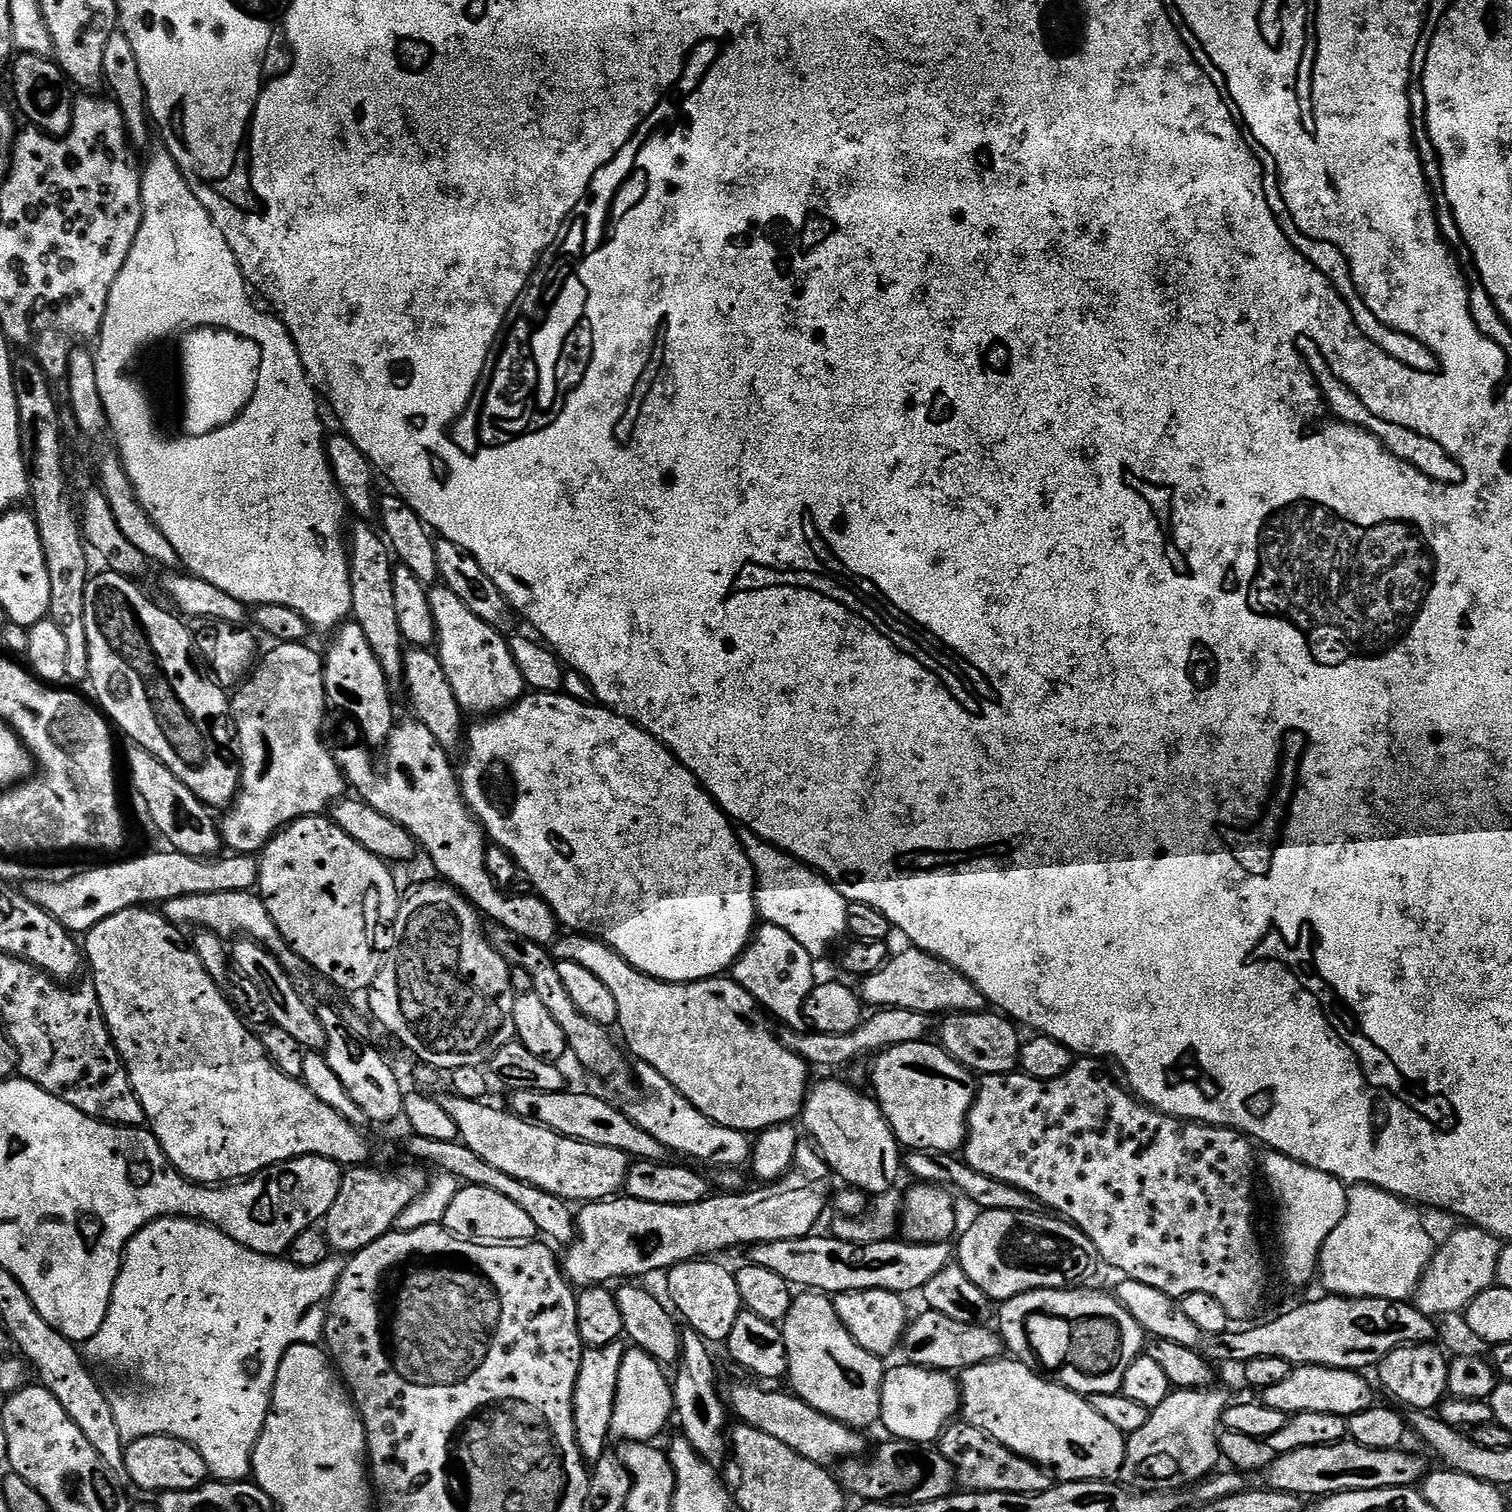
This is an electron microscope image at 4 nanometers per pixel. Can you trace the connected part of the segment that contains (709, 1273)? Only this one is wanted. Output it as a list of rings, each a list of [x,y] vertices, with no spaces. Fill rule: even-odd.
[[[708,1258],[688,1260],[684,1264],[676,1264],[667,1269],[668,1292],[672,1295],[670,1304],[682,1317],[683,1323],[692,1328],[703,1340],[709,1342],[727,1341],[730,1330],[734,1330],[734,1322],[742,1311],[736,1277],[727,1272],[720,1264],[711,1264]]]

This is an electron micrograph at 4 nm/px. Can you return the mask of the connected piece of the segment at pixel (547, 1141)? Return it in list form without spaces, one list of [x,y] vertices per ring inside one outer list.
[[[455,1094],[439,1097],[442,1110],[454,1118],[454,1126],[460,1131],[459,1139],[482,1162],[490,1162],[494,1170],[510,1174],[523,1184],[533,1184],[565,1202],[577,1200],[583,1206],[597,1200],[613,1199],[623,1189],[630,1157],[622,1150],[610,1150],[610,1146],[594,1146],[569,1136],[558,1134],[549,1128],[526,1122],[511,1110],[504,1112],[484,1100],[471,1100]]]

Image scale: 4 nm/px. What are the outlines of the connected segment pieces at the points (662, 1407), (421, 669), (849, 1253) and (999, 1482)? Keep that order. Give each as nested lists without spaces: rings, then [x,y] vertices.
[[[639,1350],[624,1353],[622,1370],[618,1374],[616,1409],[612,1419],[612,1436],[620,1442],[652,1442],[674,1416],[673,1385],[664,1377],[660,1361]]]
[[[424,646],[409,647],[404,653],[402,684],[403,687],[408,687],[408,700],[412,703],[411,715],[427,726],[430,734],[438,738],[438,742],[448,753],[455,753],[455,748],[459,744],[461,747],[466,736],[466,716],[458,706],[458,698],[454,698],[454,690],[450,690],[450,681],[446,679],[446,670],[442,670],[439,655]]]
[[[813,1234],[802,1238],[786,1238],[786,1242],[753,1244],[750,1252],[751,1263],[766,1270],[774,1270],[774,1274],[786,1278],[793,1289],[821,1294],[865,1292],[875,1288],[916,1294],[954,1260],[954,1248],[948,1242],[914,1244],[903,1238],[893,1238],[873,1244],[851,1244],[831,1234]]]
[[[953,1422],[944,1429],[938,1451],[954,1466],[959,1483],[969,1492],[1017,1492],[1030,1494],[1051,1488],[1054,1480],[1040,1465],[1014,1454],[982,1430],[963,1422]]]

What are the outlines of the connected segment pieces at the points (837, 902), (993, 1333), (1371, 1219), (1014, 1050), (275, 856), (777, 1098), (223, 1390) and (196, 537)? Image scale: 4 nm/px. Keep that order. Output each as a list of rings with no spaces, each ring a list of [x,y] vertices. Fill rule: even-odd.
[[[741,827],[738,835],[756,875],[756,910],[759,919],[786,930],[794,942],[802,942],[802,946],[806,946],[813,958],[820,958],[840,935],[849,931],[847,910],[850,901],[838,894],[833,881],[825,880],[819,872],[807,864],[801,864],[788,852],[767,844],[749,828]]]
[[[924,1310],[920,1317],[913,1319],[904,1331],[902,1352],[905,1352],[907,1363],[917,1364],[920,1368],[937,1368],[939,1372],[959,1374],[965,1368],[979,1364],[990,1364],[1001,1359],[1006,1349],[999,1331],[985,1324],[963,1324],[948,1318],[944,1314]]]
[[[1351,1185],[1346,1214],[1342,1214],[1342,1222],[1334,1226],[1320,1251],[1318,1280],[1324,1283],[1323,1291],[1350,1298],[1411,1301],[1434,1251],[1420,1212],[1419,1207],[1381,1188]]]
[[[996,1010],[983,1012],[954,1012],[943,1017],[938,1043],[955,1058],[963,1068],[973,1074],[1007,1076],[1020,1066],[1021,1029],[1007,1016]]]
[[[327,815],[307,816],[280,829],[259,857],[258,895],[282,938],[305,965],[317,968],[332,984],[344,992],[371,988],[394,941],[390,929],[400,912],[401,893],[396,893],[393,869],[350,838]]]
[[[587,934],[564,935],[561,935],[551,945],[550,951],[553,957],[557,961],[578,962],[578,966],[586,966],[586,970],[590,970],[590,974],[594,974],[594,978],[599,978],[606,985],[606,990],[610,990],[610,994],[614,994],[614,1002],[618,1002],[618,1029],[620,1028],[625,1042],[628,1043],[629,1049],[627,1048],[627,1051],[629,1053],[632,1051],[637,1056],[635,1059],[639,1063],[649,1064],[651,1068],[658,1070],[658,1074],[662,1074],[662,1078],[666,1078],[666,1082],[670,1082],[670,1086],[677,1088],[699,1112],[706,1114],[706,1118],[710,1118],[715,1124],[721,1124],[730,1130],[759,1134],[765,1128],[773,1128],[779,1124],[792,1124],[795,1121],[795,1116],[797,1119],[803,1113],[804,1099],[808,1097],[808,1089],[810,1087],[810,1079],[808,1080],[810,1065],[801,1056],[789,1050],[780,1041],[780,1037],[775,1031],[772,1033],[772,1028],[768,1025],[770,1023],[769,1017],[765,1015],[760,1005],[756,1003],[755,998],[746,990],[742,990],[742,986],[738,986],[735,980],[725,978],[723,975],[714,976],[711,980],[693,980],[690,984],[672,984],[668,980],[656,980],[652,976],[647,976],[645,972],[639,972],[634,965],[626,962],[626,958],[622,958],[617,954],[609,944],[603,944],[601,940],[596,939],[594,936]]]
[[[166,1216],[148,1224],[124,1248],[120,1261],[120,1273],[114,1282],[110,1298],[110,1310],[106,1310],[106,1322],[86,1342],[86,1356],[93,1365],[105,1364],[108,1368],[125,1368],[132,1376],[137,1376],[141,1384],[137,1388],[128,1388],[117,1396],[111,1397],[114,1410],[114,1422],[118,1425],[118,1434],[131,1442],[143,1436],[173,1436],[198,1450],[202,1462],[206,1462],[209,1473],[220,1482],[244,1482],[252,1476],[252,1451],[256,1449],[258,1438],[264,1429],[268,1411],[272,1405],[272,1387],[278,1374],[278,1366],[295,1344],[321,1343],[324,1334],[324,1319],[328,1316],[328,1301],[331,1300],[336,1284],[344,1273],[345,1261],[339,1255],[332,1254],[326,1262],[318,1266],[303,1268],[293,1264],[287,1258],[263,1256],[230,1238],[221,1228],[205,1224],[203,1220],[190,1220],[186,1216]]]
[[[157,146],[148,160],[148,165],[143,165],[140,197],[144,217],[134,238],[134,246],[130,246],[130,254],[126,258],[124,268],[110,290],[104,325],[101,326],[98,337],[100,349],[96,348],[94,352],[98,390],[101,401],[107,408],[108,426],[111,435],[120,439],[119,458],[122,464],[128,460],[127,464],[123,465],[125,470],[132,468],[129,480],[136,491],[136,497],[151,519],[156,516],[153,522],[170,540],[181,565],[191,575],[210,582],[210,586],[218,586],[218,590],[226,590],[226,594],[234,594],[234,598],[246,605],[273,604],[289,607],[290,610],[299,612],[301,618],[313,629],[335,630],[352,615],[352,583],[348,564],[346,524],[344,528],[346,505],[344,495],[340,493],[340,487],[337,486],[334,474],[330,470],[326,431],[324,432],[324,424],[320,421],[320,408],[316,405],[318,393],[304,373],[296,343],[292,341],[288,327],[279,316],[268,310],[259,312],[252,305],[252,300],[248,297],[250,288],[238,266],[234,250],[230,250],[222,230],[218,230],[202,202],[194,198],[186,178],[167,148]]]

